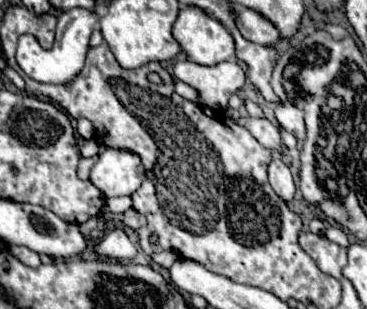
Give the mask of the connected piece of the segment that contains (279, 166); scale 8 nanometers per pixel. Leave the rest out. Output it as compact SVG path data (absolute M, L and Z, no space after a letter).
M273 157L271 163L269 163L269 167L267 167L267 175L269 175L269 183L271 183L273 191L283 201L291 203L291 199L295 195L295 183L293 183L289 167L279 157Z

